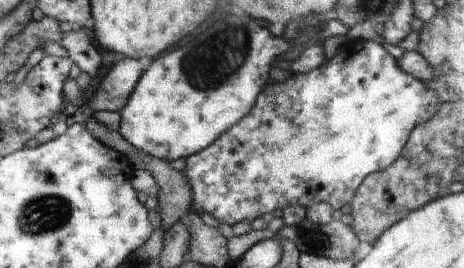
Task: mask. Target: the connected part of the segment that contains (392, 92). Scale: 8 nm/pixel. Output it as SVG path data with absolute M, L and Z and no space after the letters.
M353 39L341 47L336 55L329 59L329 63L321 64L309 73L292 75L293 77L289 77L285 83L277 82L277 85L273 85L273 87L261 89L251 111L241 121L230 126L211 145L186 158L183 173L185 173L185 179L187 179L189 187L191 187L192 211L198 214L207 212L213 215L220 223L232 226L240 221L252 222L257 217L265 215L265 213L273 213L277 209L283 211L286 206L297 203L301 207L308 208L314 203L325 202L329 203L334 210L341 209L343 205L346 205L355 197L357 188L370 173L383 171L394 163L403 147L405 147L412 128L419 123L423 123L423 121L431 119L437 113L437 109L439 109L439 105L442 102L439 101L437 93L433 89L429 89L426 83L417 81L415 77L411 77L409 73L403 71L397 65L396 59L380 43L368 39Z

